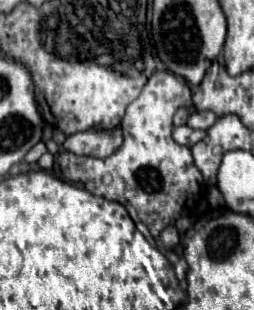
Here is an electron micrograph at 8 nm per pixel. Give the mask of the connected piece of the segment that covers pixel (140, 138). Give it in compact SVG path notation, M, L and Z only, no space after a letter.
M168 70L154 72L140 96L126 108L120 124L124 132L122 148L108 158L76 156L62 150L58 164L64 178L82 184L94 196L120 202L130 216L146 224L150 234L158 238L166 226L178 220L188 194L202 190L202 174L194 166L190 148L176 144L172 138L172 116L180 106L192 106L188 84Z

